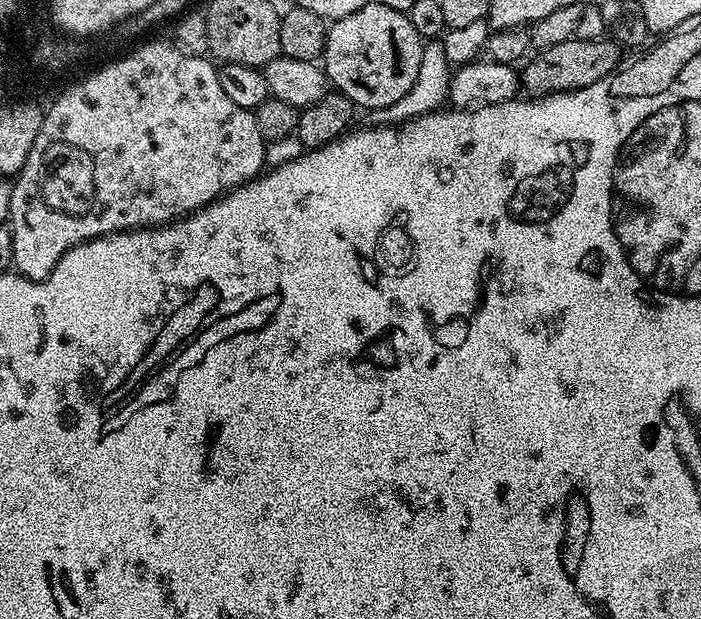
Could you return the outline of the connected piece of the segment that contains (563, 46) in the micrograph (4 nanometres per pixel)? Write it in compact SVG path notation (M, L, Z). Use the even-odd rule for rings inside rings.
M573 38L559 42L558 45L550 46L549 49L537 51L523 65L523 91L529 97L539 98L541 96L553 96L559 92L573 92L579 88L585 88L602 78L606 78L611 72L617 71L622 64L620 55L622 55L620 45L611 38L603 40L577 40Z

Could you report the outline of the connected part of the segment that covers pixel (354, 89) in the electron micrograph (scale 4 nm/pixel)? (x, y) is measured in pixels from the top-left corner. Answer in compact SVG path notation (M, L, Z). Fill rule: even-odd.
M369 2L362 10L346 14L346 18L331 21L322 67L331 87L350 98L353 105L360 107L361 104L364 110L385 108L398 102L414 86L424 46L425 41L414 30L406 12Z

